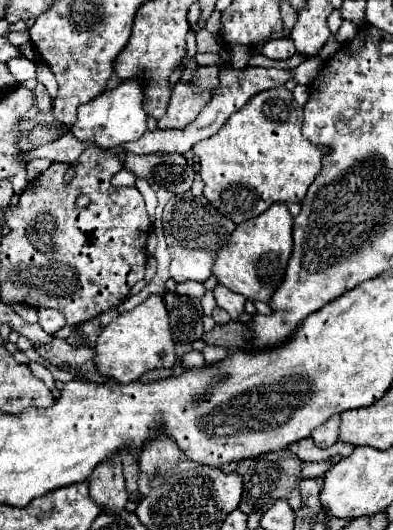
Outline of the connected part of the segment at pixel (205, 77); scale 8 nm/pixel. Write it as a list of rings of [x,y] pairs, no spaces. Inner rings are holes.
[[[201,67],[199,73],[189,83],[177,83],[169,101],[167,115],[161,121],[157,121],[157,127],[171,129],[189,125],[199,115],[199,111],[209,103],[211,89],[219,85],[217,73],[219,73],[217,67]],[[213,73],[215,79],[211,79]]]

